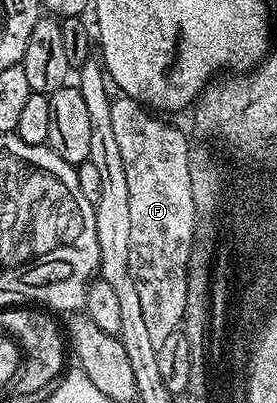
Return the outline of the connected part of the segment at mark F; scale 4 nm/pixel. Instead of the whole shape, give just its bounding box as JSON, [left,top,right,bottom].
[112,97,198,347]

